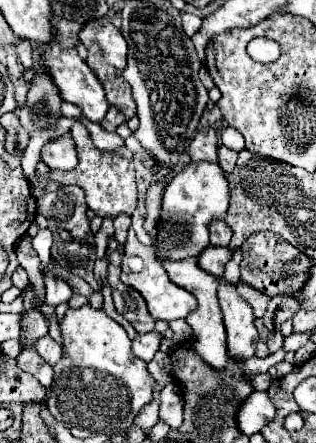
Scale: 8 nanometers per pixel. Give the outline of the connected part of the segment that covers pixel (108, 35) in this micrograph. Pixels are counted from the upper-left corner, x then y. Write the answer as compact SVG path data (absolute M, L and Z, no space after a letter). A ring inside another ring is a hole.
M104 16L104 18L98 18L98 20L92 20L88 24L84 24L84 28L80 30L80 42L86 46L88 50L88 58L86 58L86 64L96 72L96 76L100 78L104 90L106 90L106 98L110 104L118 106L124 114L126 114L126 120L132 118L136 114L136 104L132 100L132 92L130 92L130 86L128 82L122 78L122 70L126 68L126 52L128 52L128 46L124 42L124 36L122 32Z

